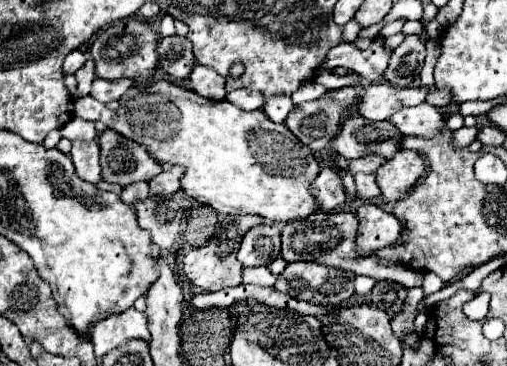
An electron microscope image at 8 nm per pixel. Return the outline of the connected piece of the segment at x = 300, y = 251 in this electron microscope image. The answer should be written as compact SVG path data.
M317 211L305 219L289 221L283 231L281 231L281 257L291 263L291 261L317 261L323 265L331 265L337 269L353 271L355 275L367 275L375 277L375 281L391 281L399 283L405 289L411 287L421 287L423 285L423 273L409 269L407 265L383 265L375 257L361 257L357 255L357 217L353 213L323 213Z

